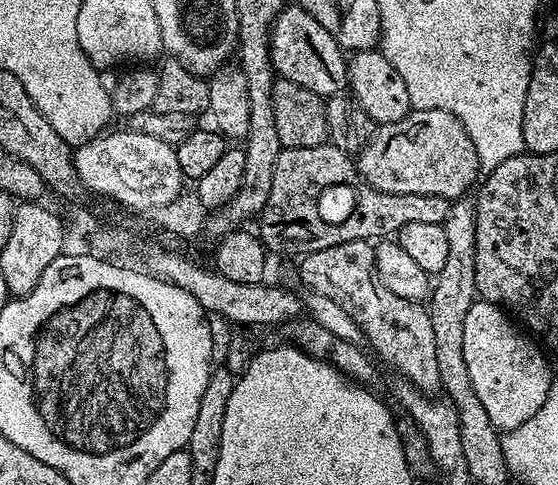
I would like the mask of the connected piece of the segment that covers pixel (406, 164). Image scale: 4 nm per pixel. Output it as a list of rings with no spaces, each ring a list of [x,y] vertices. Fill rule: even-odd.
[[[411,110],[400,122],[381,125],[375,131],[374,137],[368,142],[368,146],[363,148],[356,156],[356,167],[359,177],[365,183],[372,185],[377,192],[387,192],[388,194],[428,194],[429,196],[439,196],[451,202],[465,197],[466,188],[470,188],[479,183],[480,165],[476,146],[472,138],[468,138],[468,130],[448,110]]]

